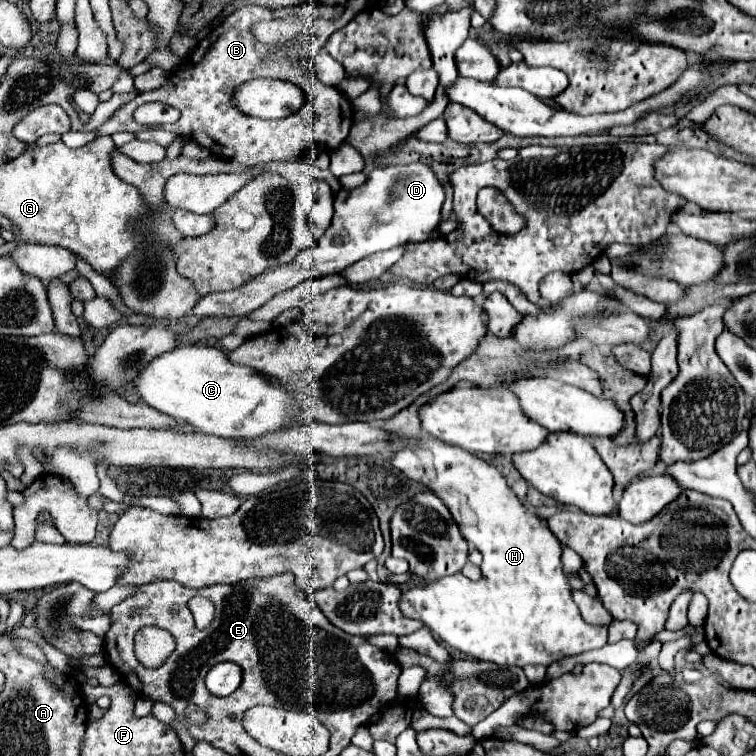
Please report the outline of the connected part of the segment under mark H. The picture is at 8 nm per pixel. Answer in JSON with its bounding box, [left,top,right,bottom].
[388,434,608,668]

